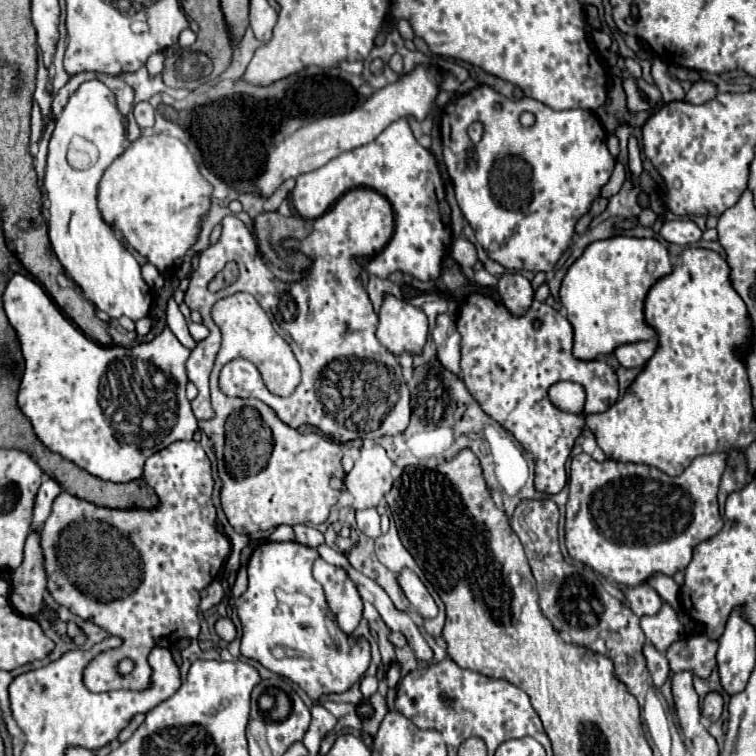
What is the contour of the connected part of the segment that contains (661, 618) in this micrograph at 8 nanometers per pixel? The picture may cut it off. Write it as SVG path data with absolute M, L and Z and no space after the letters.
M663 603L659 613L641 617L641 629L647 641L653 643L659 651L665 651L669 643L675 643L683 635L683 625L677 619L677 611L669 603Z

